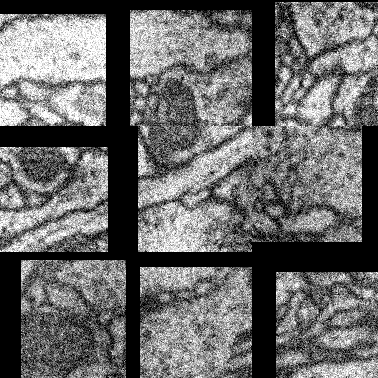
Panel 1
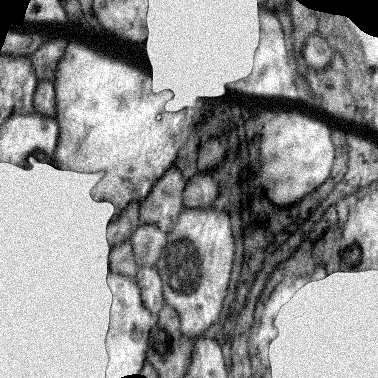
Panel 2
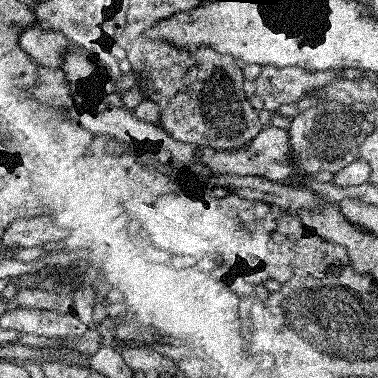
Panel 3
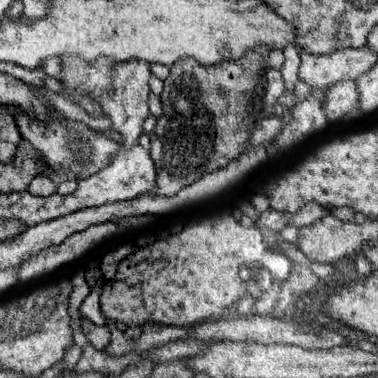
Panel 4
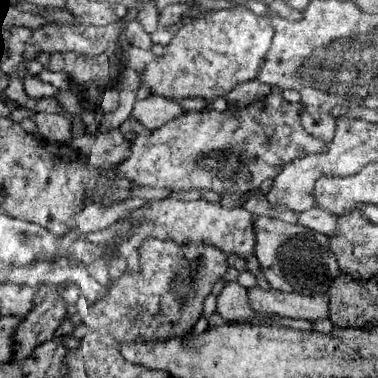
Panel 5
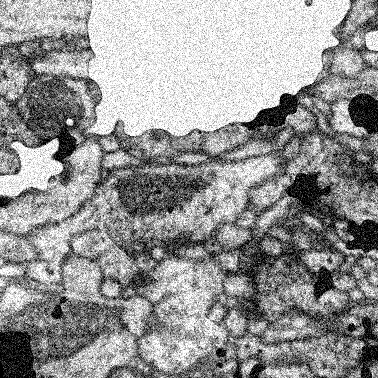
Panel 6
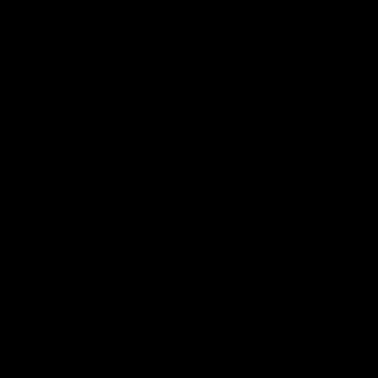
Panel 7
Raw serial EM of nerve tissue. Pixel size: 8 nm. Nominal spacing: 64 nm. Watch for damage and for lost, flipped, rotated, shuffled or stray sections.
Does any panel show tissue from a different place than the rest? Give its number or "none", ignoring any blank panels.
2

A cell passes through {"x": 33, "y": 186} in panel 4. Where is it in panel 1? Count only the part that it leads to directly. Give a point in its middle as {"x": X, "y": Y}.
{"x": 11, "y": 198}

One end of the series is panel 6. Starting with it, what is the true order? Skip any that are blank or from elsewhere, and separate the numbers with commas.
6, 5, 3, 1, 4

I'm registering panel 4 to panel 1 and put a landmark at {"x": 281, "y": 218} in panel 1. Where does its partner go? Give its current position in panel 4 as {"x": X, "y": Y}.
{"x": 273, "y": 210}

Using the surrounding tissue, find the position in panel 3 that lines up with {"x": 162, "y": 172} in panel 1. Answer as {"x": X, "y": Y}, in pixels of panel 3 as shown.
{"x": 239, "y": 169}

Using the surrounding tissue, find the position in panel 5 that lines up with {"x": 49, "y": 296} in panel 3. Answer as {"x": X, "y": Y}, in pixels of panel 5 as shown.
{"x": 87, "y": 66}

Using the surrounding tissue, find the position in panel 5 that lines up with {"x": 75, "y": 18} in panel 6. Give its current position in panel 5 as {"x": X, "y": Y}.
{"x": 270, "y": 349}

